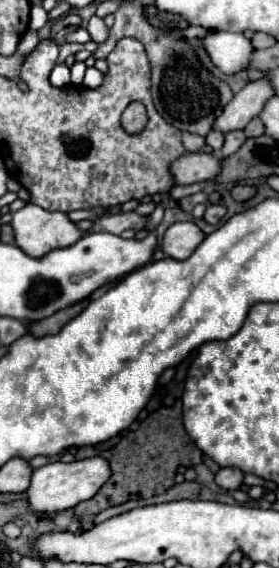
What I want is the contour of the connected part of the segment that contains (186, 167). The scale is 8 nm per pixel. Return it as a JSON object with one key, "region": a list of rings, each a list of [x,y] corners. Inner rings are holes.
{"region":[[[186,153],[178,157],[178,161],[170,163],[170,173],[174,173],[176,185],[192,185],[216,177],[220,165],[222,161],[214,159],[208,153]],[[206,167],[208,167],[208,175],[206,175]]]}

